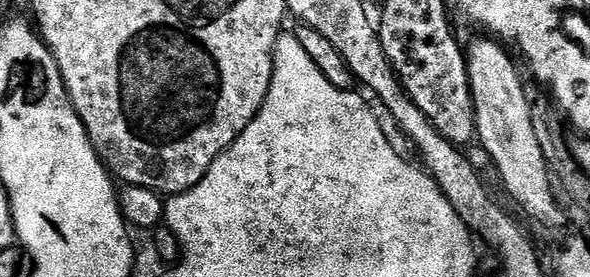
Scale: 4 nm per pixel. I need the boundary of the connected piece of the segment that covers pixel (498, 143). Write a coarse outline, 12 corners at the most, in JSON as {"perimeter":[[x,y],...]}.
{"perimeter":[[490,36],[465,47],[476,138],[506,194],[558,226],[526,82]]}

